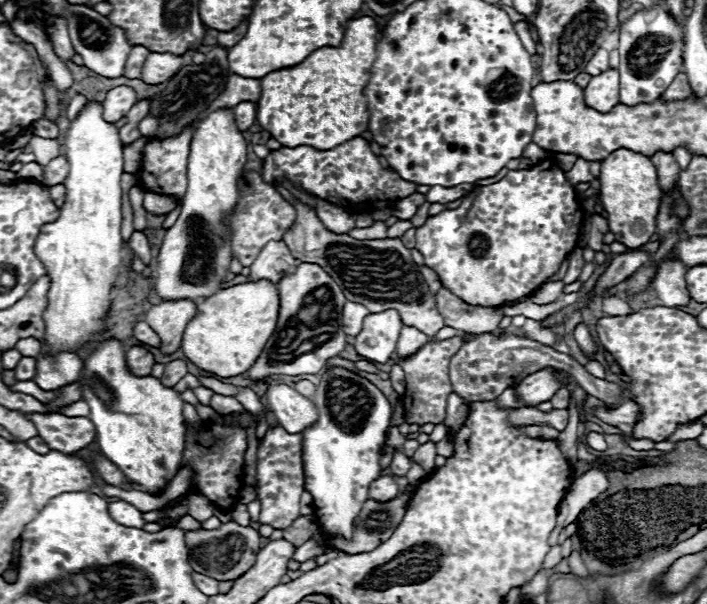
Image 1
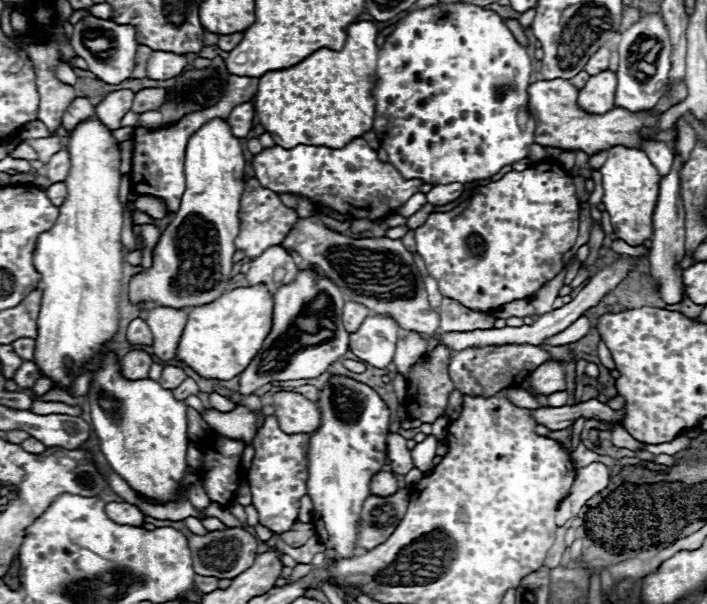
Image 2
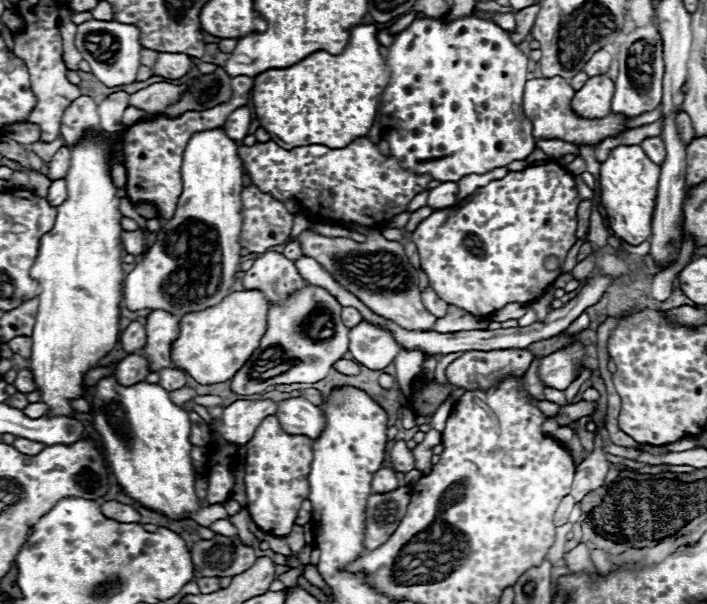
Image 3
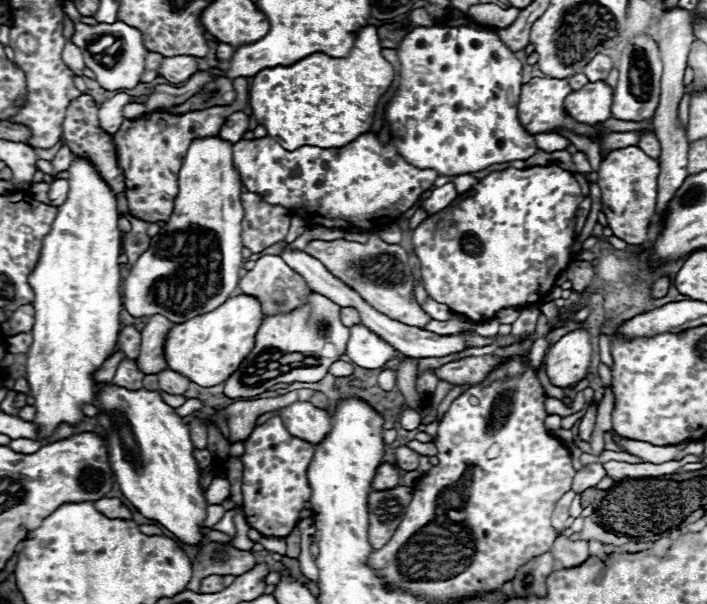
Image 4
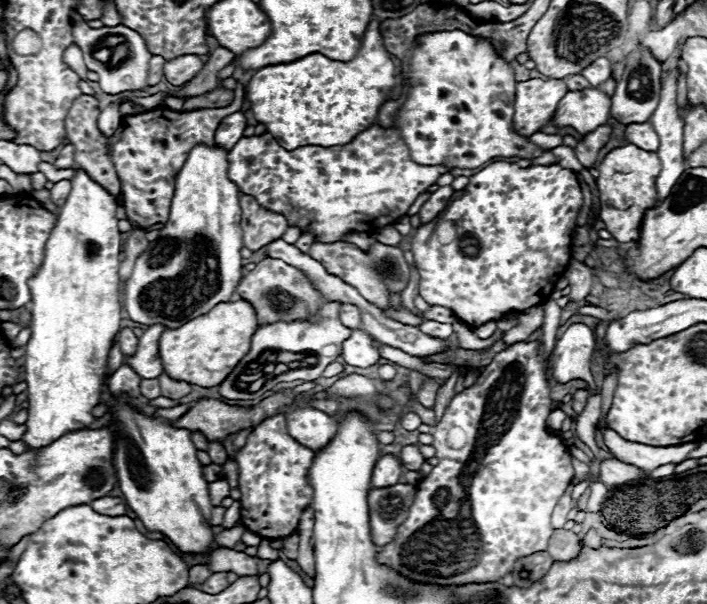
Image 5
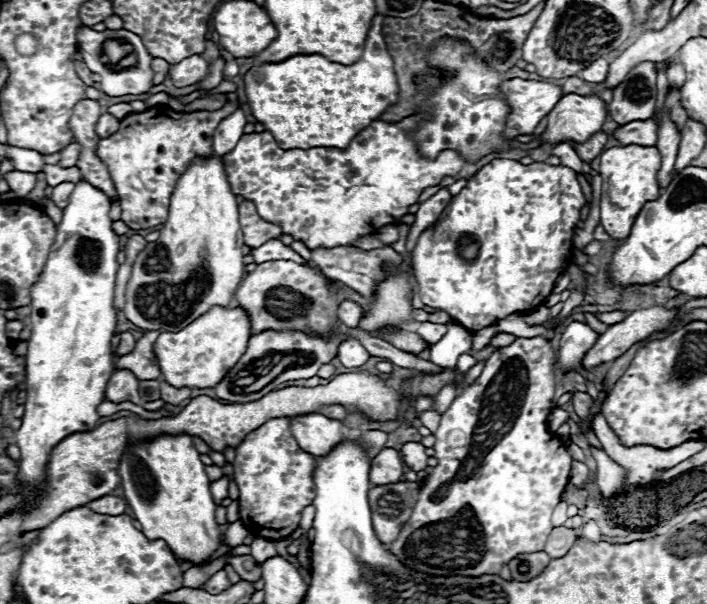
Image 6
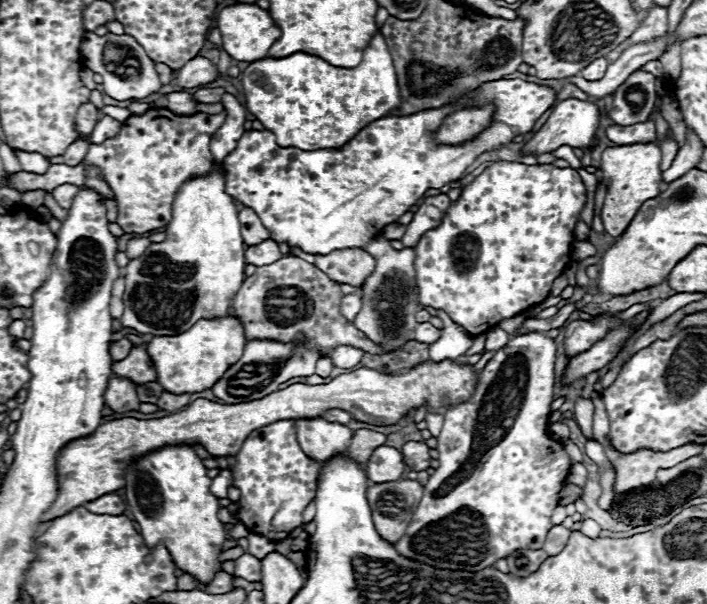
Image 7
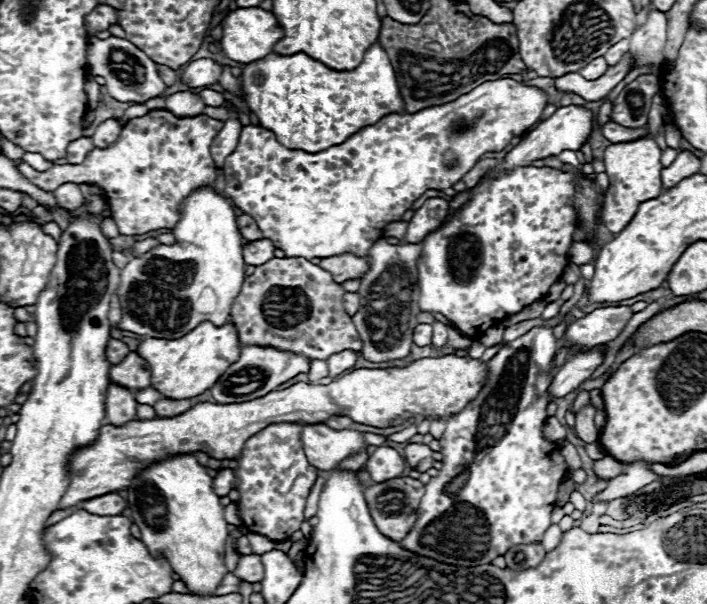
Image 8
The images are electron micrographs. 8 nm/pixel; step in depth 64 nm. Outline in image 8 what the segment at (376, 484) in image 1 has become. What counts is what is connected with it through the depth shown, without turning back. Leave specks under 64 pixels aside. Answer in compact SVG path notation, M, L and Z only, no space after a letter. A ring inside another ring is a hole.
M378 446L378 450L368 458L366 470L374 482L386 482L388 478L398 478L404 470L404 458L390 446Z

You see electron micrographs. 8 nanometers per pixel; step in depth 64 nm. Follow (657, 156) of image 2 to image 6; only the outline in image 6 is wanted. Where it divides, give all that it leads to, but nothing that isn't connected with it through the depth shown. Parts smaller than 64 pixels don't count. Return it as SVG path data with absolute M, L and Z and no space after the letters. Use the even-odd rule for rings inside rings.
M652 118L644 120L644 122L630 122L630 124L616 128L614 138L624 146L628 146L628 144L654 146L656 138L658 138L658 126Z

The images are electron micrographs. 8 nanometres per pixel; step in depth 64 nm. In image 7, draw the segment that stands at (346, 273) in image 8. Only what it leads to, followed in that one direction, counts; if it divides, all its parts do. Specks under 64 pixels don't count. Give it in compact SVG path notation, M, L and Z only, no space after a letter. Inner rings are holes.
M334 250L326 256L316 256L316 266L324 270L334 282L362 286L362 282L372 274L376 260L364 250Z

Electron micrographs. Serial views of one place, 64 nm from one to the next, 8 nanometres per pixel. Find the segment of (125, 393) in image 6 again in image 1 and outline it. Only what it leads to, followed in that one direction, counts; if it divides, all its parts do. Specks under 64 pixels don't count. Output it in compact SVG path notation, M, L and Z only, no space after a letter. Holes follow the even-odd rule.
M132 346L126 352L126 366L134 376L148 376L154 366L154 356L142 346Z

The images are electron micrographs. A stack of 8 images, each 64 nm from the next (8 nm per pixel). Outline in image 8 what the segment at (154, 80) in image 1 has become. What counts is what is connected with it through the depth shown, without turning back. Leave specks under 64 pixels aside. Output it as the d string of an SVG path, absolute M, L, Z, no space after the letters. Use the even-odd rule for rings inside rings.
M200 58L190 62L184 68L184 72L180 74L180 80L190 88L202 88L202 86L216 84L220 80L220 74L222 74L222 66L218 62L210 58Z

